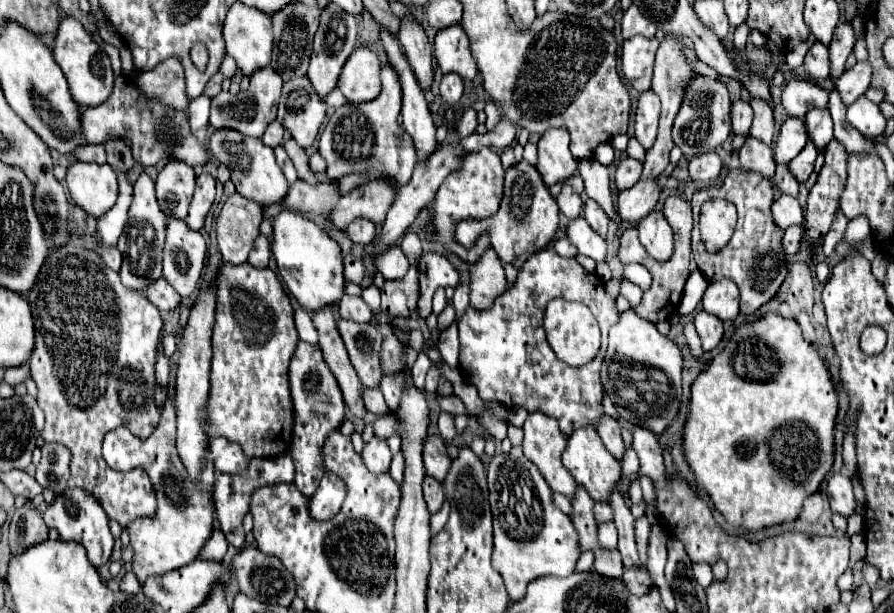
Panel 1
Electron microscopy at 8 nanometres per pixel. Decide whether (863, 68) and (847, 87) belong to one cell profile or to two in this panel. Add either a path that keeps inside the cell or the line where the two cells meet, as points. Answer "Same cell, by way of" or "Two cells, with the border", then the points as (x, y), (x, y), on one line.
Same cell, by way of (855, 76)

